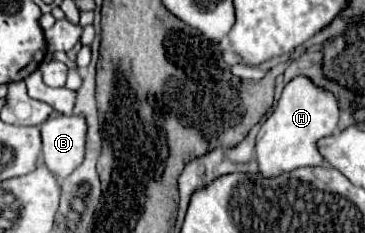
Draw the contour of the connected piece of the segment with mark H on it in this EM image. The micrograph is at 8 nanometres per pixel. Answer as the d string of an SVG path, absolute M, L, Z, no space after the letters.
M299 75L285 85L281 99L273 107L273 113L261 125L255 145L255 159L259 165L259 175L265 179L279 177L299 167L319 167L325 165L317 141L329 137L337 131L339 107L331 93L315 87L307 77Z

